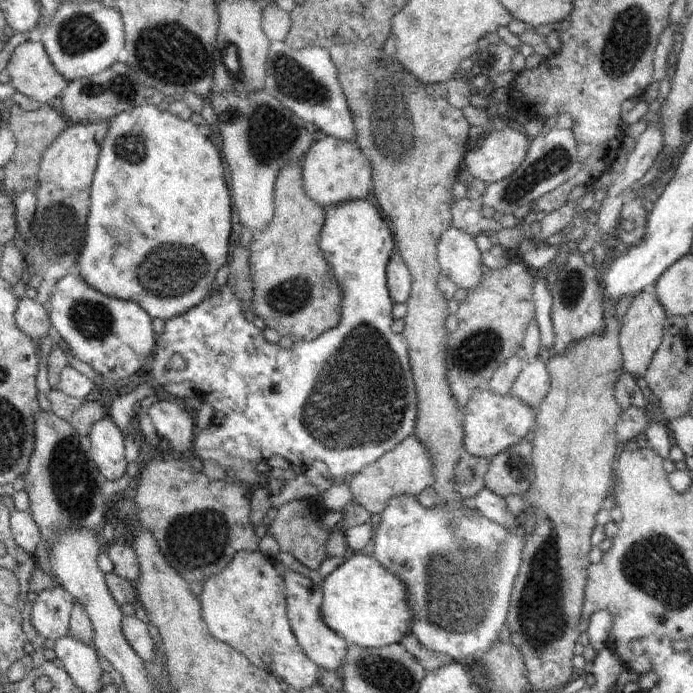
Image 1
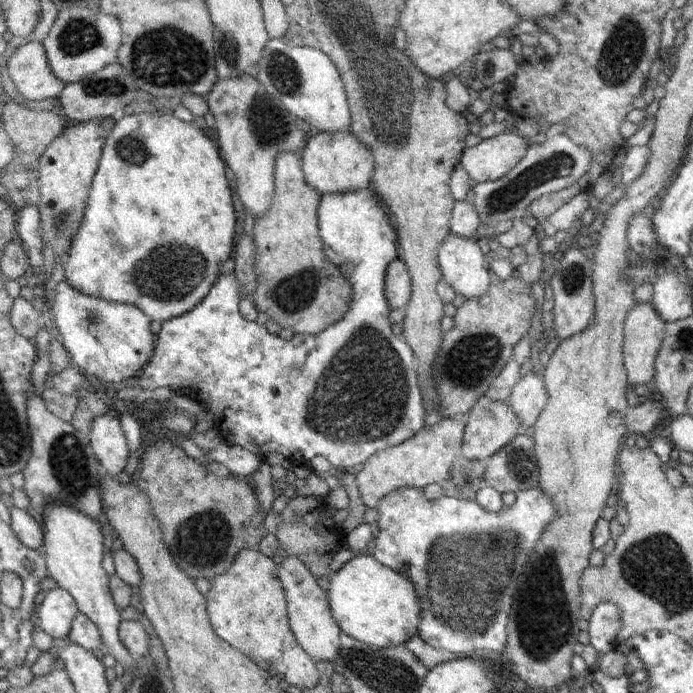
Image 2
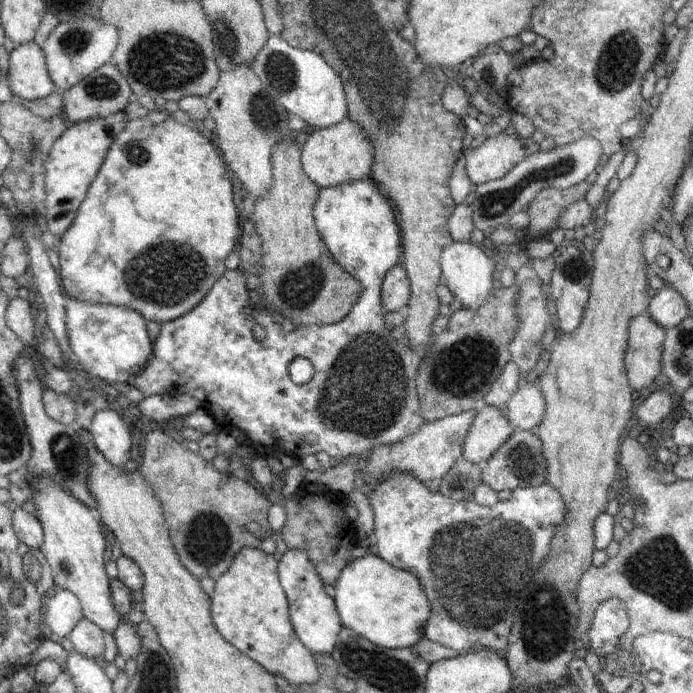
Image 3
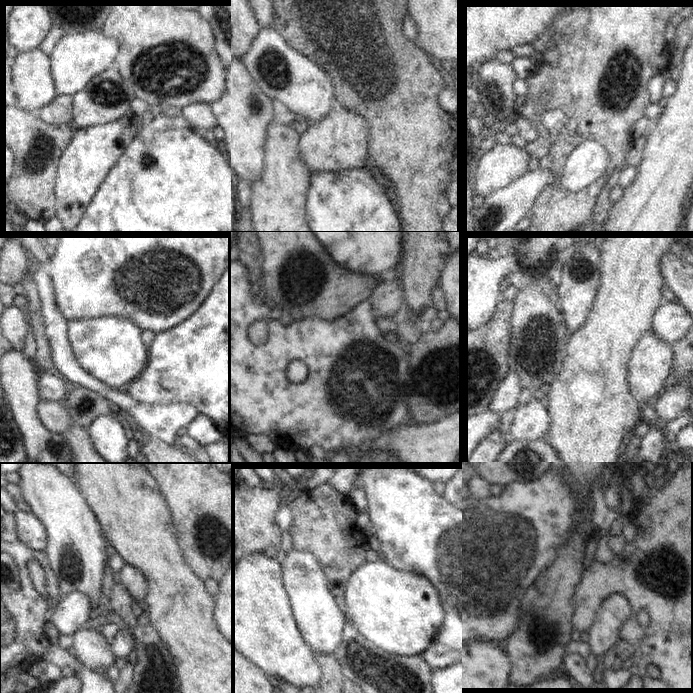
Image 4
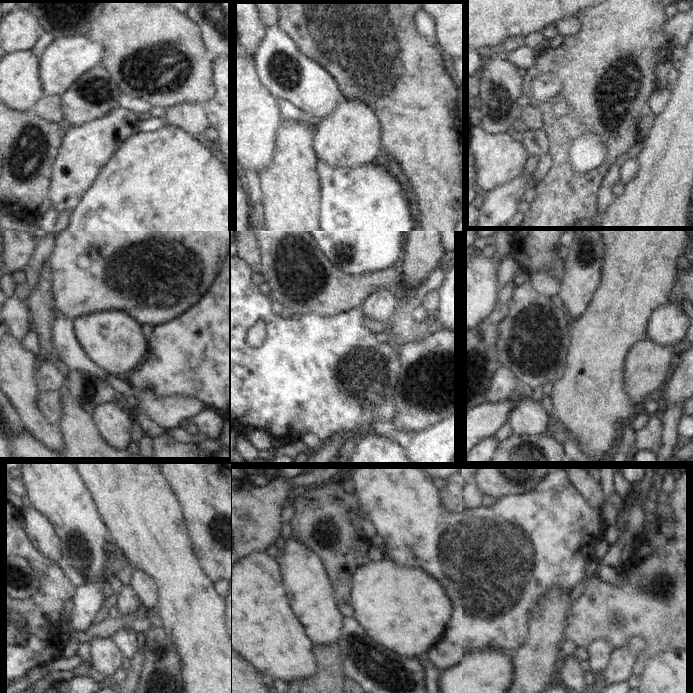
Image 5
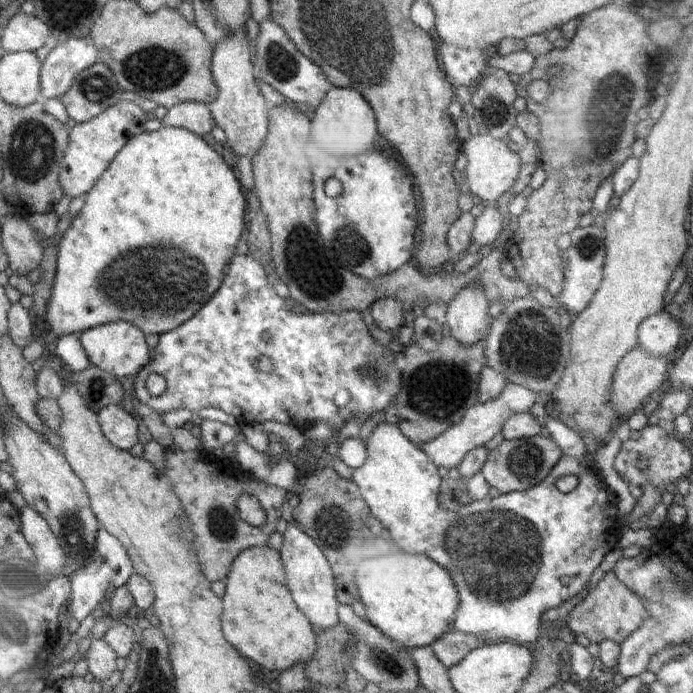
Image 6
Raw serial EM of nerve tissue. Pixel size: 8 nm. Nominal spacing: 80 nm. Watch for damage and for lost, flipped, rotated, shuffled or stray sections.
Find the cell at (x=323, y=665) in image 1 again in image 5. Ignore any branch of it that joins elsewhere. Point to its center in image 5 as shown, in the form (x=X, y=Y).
(x=306, y=580)

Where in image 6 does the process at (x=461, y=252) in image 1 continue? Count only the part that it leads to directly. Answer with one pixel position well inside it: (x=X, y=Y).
(x=467, y=316)

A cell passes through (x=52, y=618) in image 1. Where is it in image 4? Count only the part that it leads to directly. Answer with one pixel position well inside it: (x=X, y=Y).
(x=72, y=613)

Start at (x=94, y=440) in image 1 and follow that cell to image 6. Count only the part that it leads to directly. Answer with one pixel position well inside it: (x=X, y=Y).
(x=119, y=428)

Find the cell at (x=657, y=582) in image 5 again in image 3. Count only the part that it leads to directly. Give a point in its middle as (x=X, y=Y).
(x=664, y=573)

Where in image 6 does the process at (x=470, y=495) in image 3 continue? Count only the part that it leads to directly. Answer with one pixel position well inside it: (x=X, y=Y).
(x=454, y=493)

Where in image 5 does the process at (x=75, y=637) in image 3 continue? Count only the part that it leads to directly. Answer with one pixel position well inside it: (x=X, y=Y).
(x=107, y=657)

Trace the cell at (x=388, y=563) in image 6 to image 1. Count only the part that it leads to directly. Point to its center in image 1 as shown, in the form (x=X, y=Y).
(x=363, y=602)

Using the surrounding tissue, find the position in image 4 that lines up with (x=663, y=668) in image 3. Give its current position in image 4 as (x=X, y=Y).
(x=660, y=663)

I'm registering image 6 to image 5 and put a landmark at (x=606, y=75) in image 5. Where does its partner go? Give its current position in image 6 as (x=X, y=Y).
(x=600, y=80)

